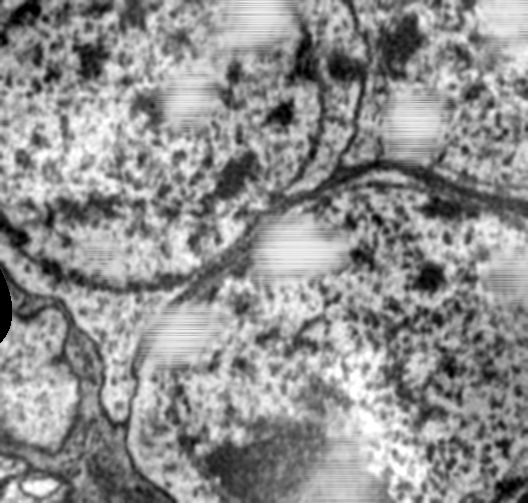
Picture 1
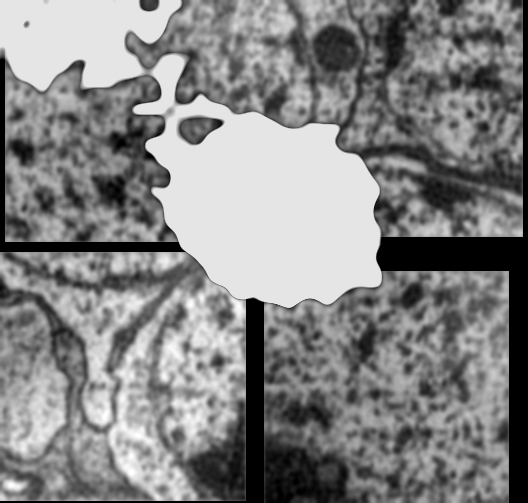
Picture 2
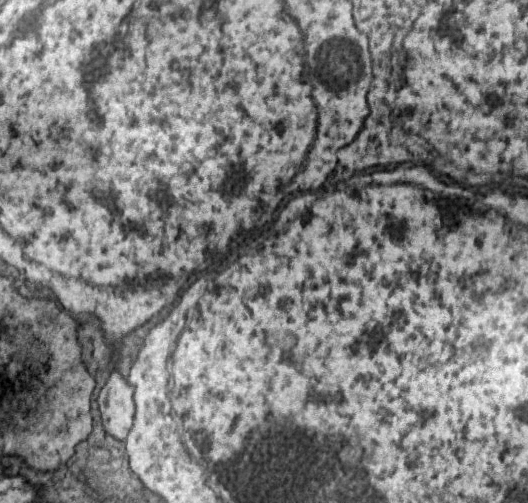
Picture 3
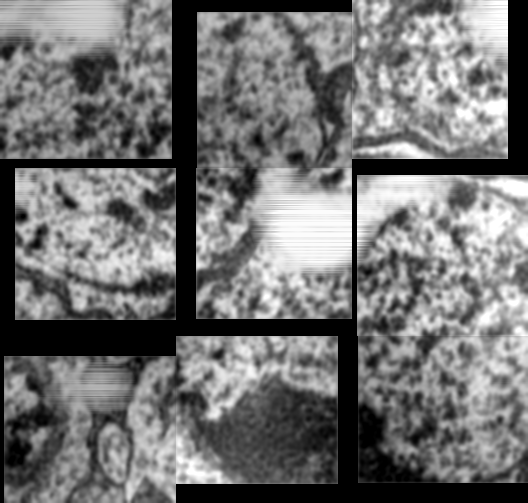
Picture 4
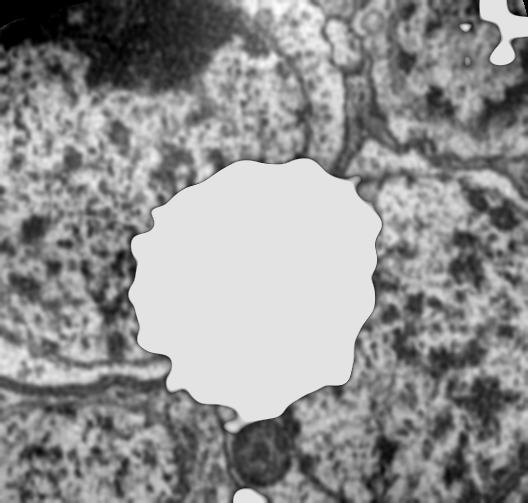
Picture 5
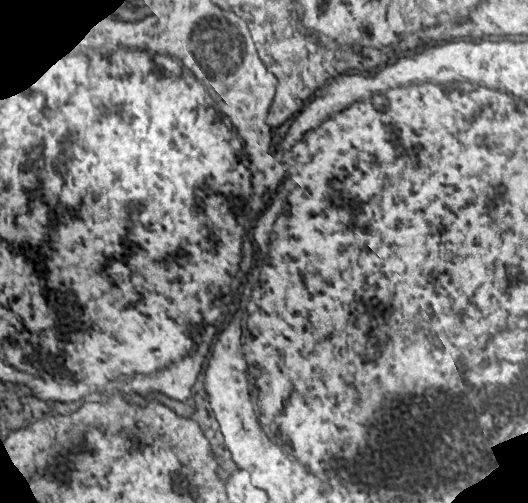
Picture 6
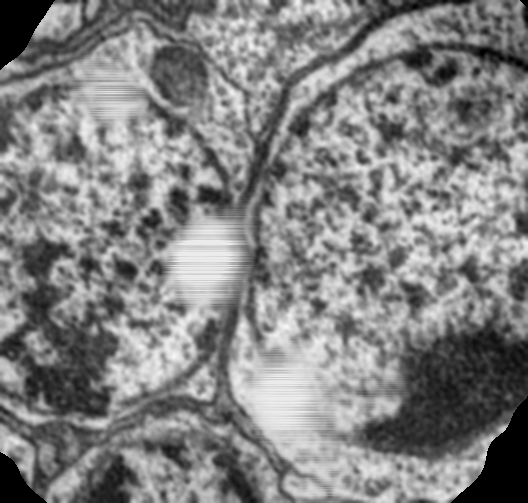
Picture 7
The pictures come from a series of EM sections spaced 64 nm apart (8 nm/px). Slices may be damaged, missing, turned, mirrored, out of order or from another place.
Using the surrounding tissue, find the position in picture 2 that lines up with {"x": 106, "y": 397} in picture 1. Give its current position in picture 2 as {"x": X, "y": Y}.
{"x": 87, "y": 395}

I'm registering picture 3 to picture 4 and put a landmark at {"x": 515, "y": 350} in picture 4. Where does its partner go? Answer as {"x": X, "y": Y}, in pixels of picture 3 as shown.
{"x": 503, "y": 388}

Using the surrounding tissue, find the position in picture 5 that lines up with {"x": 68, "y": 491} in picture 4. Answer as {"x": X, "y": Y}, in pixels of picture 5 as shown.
{"x": 378, "y": 1}

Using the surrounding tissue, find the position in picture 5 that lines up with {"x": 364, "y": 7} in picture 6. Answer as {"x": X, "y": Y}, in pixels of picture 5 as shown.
{"x": 110, "y": 449}

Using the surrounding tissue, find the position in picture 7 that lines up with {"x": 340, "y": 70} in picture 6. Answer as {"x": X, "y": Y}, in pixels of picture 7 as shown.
{"x": 304, "y": 66}

